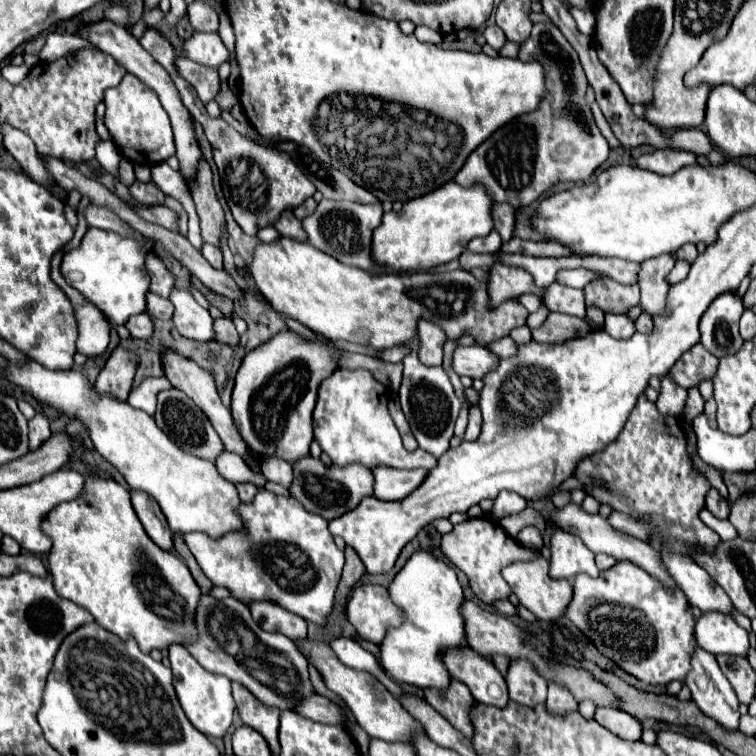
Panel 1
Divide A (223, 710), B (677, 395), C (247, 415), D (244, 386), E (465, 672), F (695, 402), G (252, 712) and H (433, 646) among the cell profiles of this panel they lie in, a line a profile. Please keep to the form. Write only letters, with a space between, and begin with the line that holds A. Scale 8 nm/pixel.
A
B
C D
E
F
G
H

